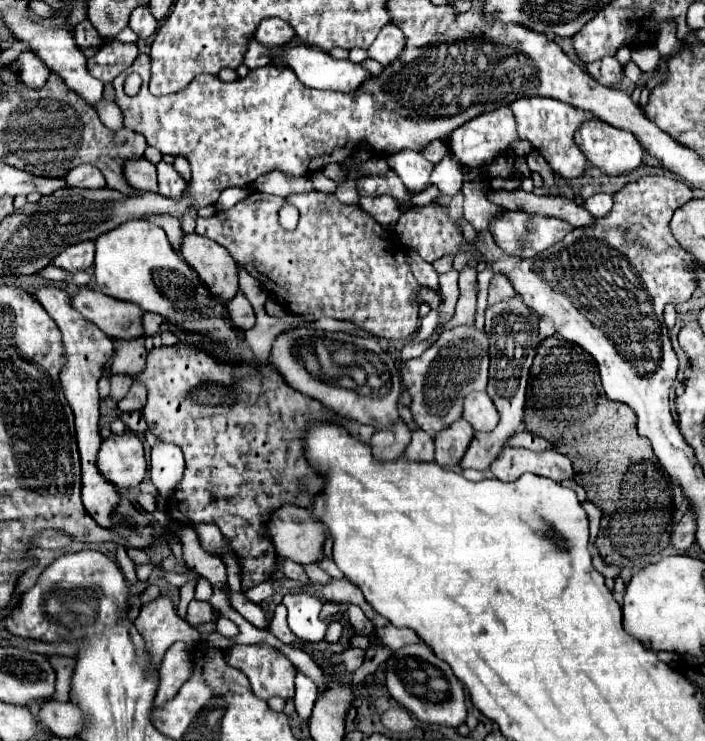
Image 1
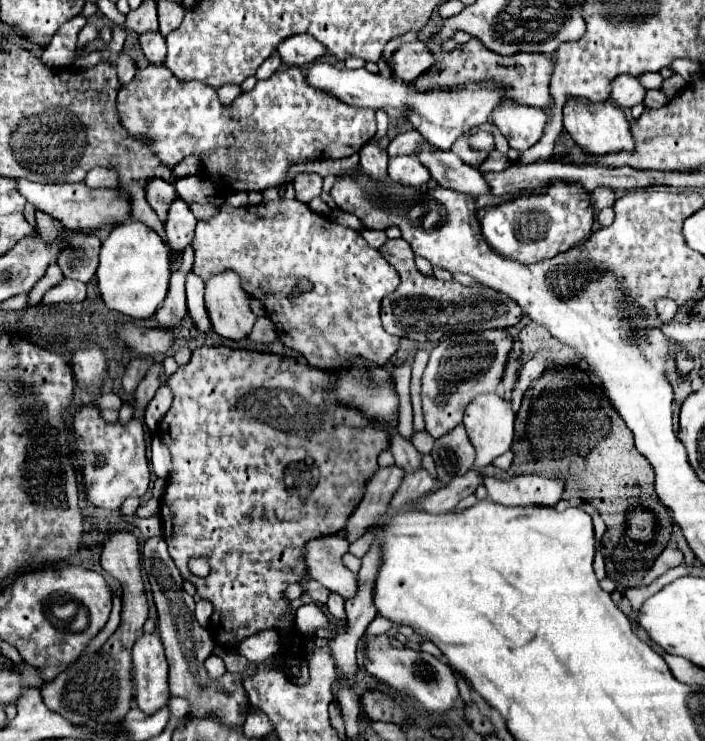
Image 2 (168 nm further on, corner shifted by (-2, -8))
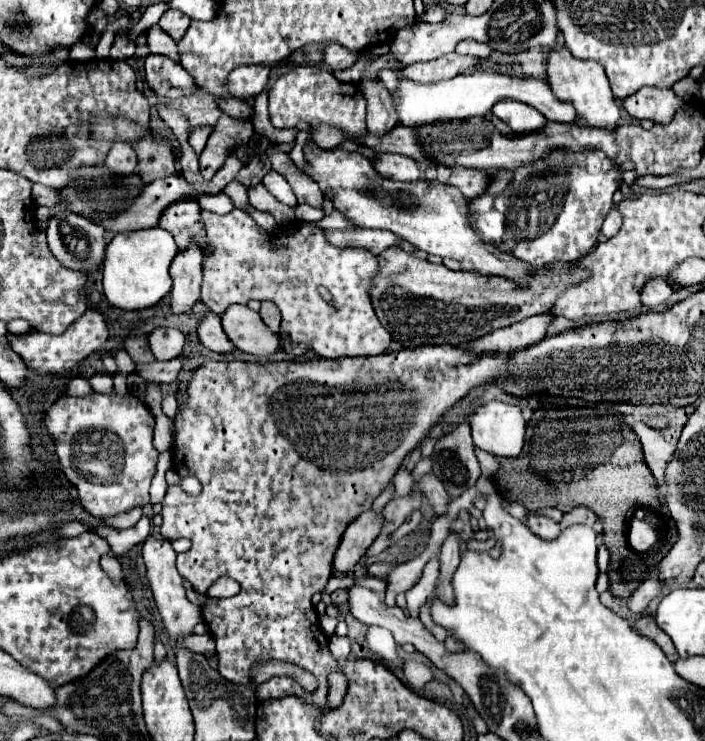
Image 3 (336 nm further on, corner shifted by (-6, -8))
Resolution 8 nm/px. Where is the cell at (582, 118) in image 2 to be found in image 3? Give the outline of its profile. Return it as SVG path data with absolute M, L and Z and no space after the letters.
M557 45L551 49L549 59L547 59L547 81L559 99L573 103L581 119L579 125L597 127L597 129L617 129L621 111L611 93L607 75L599 63L577 59L571 55L571 51L565 45L563 47Z

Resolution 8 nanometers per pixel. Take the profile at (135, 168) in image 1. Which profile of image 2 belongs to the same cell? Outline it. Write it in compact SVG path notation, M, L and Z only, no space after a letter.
M147 179L145 185L145 197L149 201L149 205L153 207L153 211L161 217L161 221L167 215L167 207L171 205L171 199L175 199L177 191L163 179Z

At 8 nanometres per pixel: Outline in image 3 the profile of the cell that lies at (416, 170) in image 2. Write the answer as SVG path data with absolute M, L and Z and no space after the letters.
M379 153L373 159L373 167L379 175L395 181L415 181L421 177L415 159L399 153Z

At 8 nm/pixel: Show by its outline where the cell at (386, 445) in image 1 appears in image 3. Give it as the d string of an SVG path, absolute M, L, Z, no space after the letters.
M365 511L355 519L335 551L333 557L333 573L349 573L365 555L369 545L375 541L383 525L383 515L375 515L373 511Z

